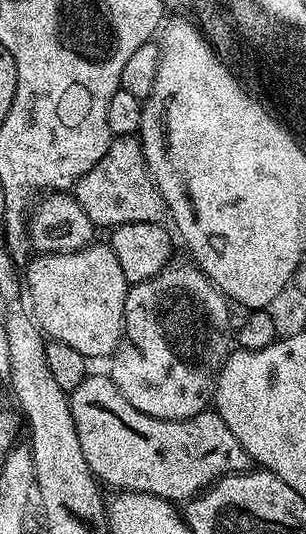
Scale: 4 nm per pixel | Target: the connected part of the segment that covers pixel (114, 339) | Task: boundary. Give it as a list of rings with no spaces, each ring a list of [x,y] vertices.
[[[93,243],[69,253],[41,253],[28,265],[26,297],[45,338],[74,347],[85,359],[111,358],[124,337],[124,308],[130,288],[111,244]]]

